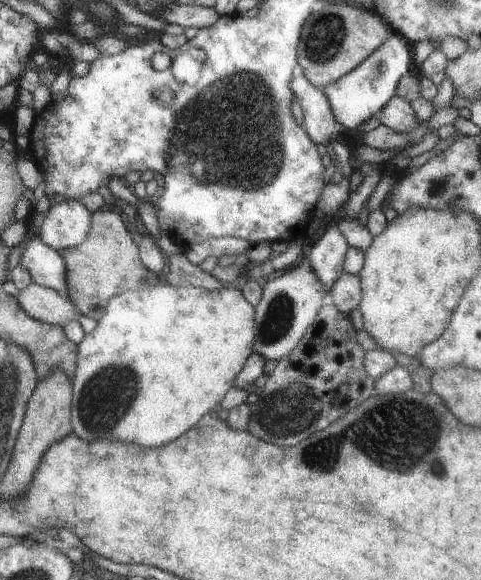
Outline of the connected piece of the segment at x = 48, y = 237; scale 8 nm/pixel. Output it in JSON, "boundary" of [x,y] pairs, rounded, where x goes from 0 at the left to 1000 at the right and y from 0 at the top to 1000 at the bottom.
{"boundary":[[[114,343],[91,366],[94,376],[77,397],[77,409],[106,429],[143,429],[177,412],[189,366],[162,343]]]}

